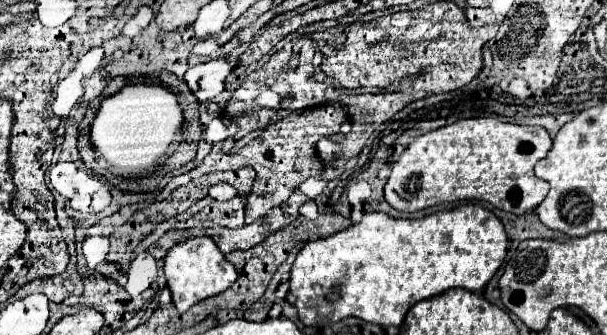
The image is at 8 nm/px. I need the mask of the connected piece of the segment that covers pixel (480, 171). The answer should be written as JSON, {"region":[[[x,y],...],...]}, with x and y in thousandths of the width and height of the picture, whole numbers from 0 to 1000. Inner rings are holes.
{"region":[[[766,352],[684,412],[644,501],[634,549],[634,597],[661,633],[687,633],[730,603],[799,597],[842,639],[878,633],[904,573],[904,549],[878,513],[881,490],[908,448],[908,406],[891,376],[835,370],[819,352]]]}

